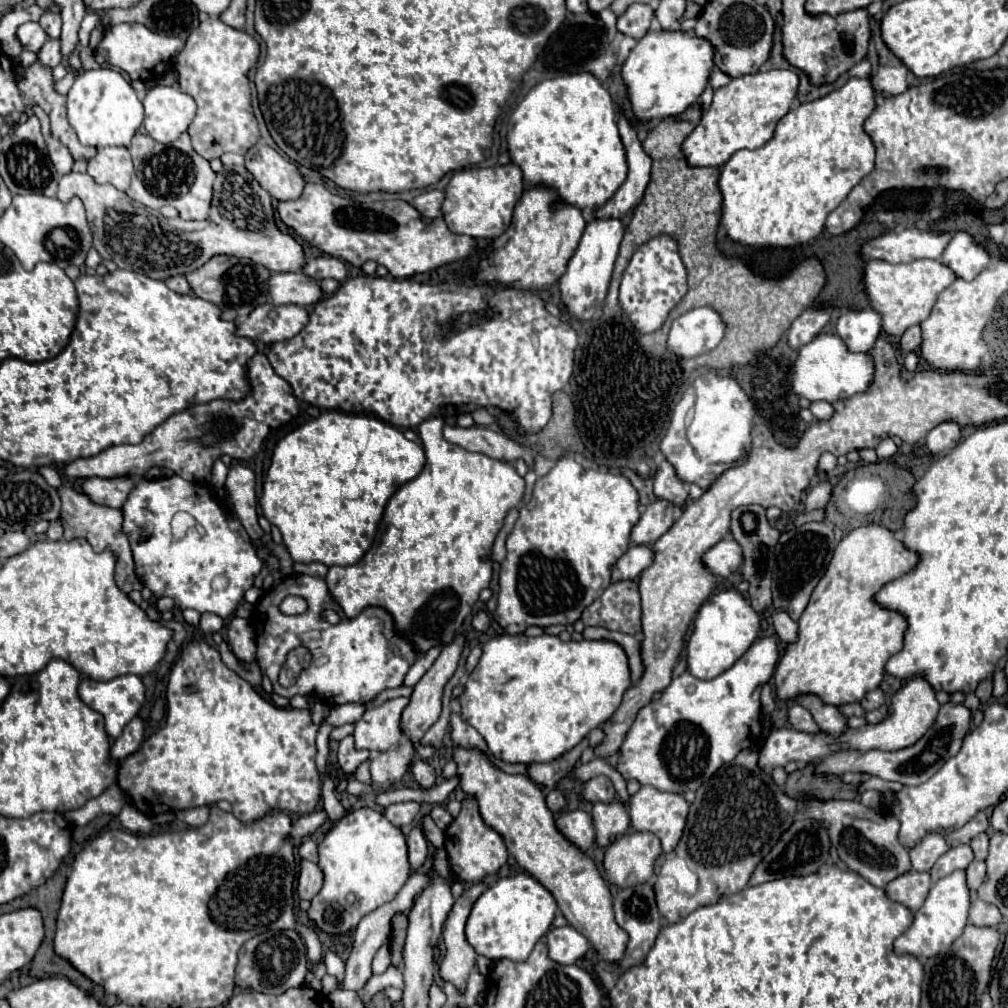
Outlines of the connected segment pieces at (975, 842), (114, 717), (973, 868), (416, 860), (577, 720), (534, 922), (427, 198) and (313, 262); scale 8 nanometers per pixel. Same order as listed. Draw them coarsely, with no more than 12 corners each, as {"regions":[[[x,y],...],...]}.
{"regions":[[[988,834],[972,838],[974,860],[986,860]],[[126,674],[82,678],[80,700],[104,716],[118,738],[144,704],[144,684]],[[972,862],[966,868],[966,882],[976,894],[986,876],[984,862]],[[420,828],[406,836],[408,862],[418,868],[428,858],[428,844]],[[500,634],[462,720],[508,764],[550,762],[630,688],[608,640]],[[530,874],[500,878],[474,902],[478,956],[524,962],[556,900]],[[426,190],[414,198],[424,218],[442,216],[444,192]],[[332,256],[308,258],[302,272],[314,280],[346,280],[346,264]]]}

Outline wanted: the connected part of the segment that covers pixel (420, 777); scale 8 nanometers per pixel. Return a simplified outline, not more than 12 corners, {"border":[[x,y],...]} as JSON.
{"border":[[414,760],[410,772],[422,788],[432,788],[436,772],[428,762]]}

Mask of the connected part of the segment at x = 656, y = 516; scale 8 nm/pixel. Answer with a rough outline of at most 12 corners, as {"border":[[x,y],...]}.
{"border":[[646,506],[630,542],[650,546],[670,530],[674,506]]}

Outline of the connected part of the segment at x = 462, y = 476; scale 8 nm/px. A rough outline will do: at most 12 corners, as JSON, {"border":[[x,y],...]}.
{"border":[[418,430],[424,470],[374,544],[326,584],[346,618],[382,606],[422,658],[490,584],[524,480]]}

